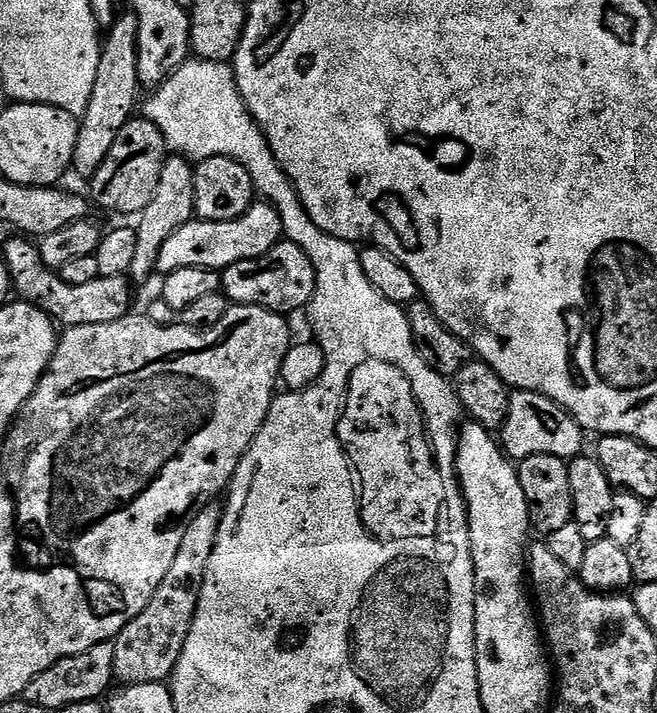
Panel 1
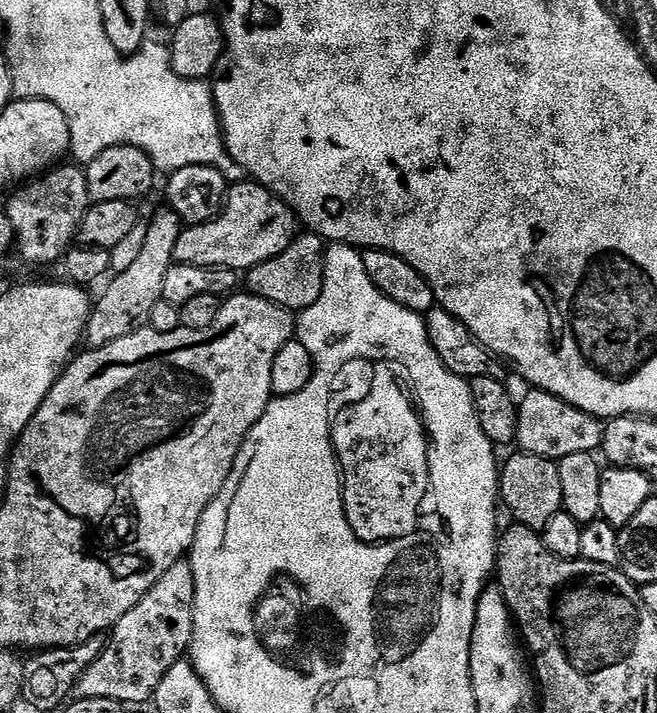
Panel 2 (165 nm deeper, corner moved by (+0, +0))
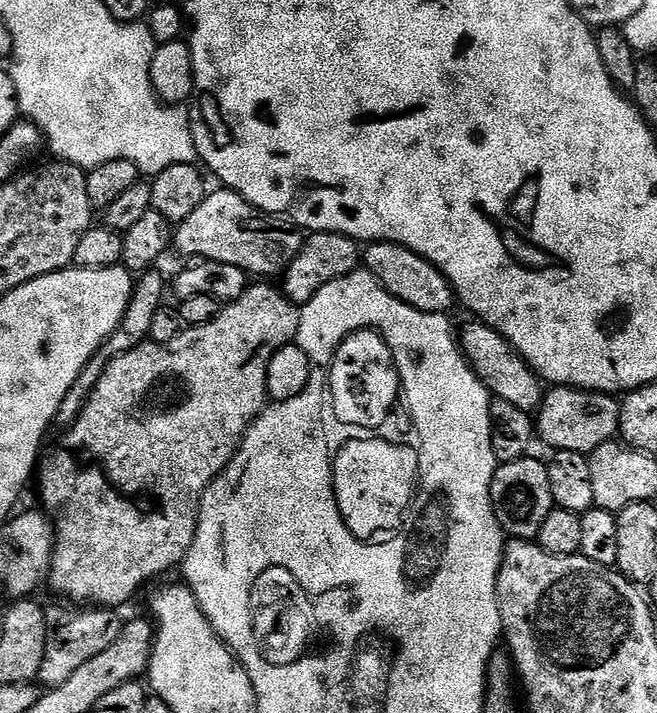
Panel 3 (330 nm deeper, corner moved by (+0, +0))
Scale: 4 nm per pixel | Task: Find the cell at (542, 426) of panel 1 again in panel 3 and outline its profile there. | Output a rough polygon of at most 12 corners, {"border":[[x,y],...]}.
{"border":[[549,387],[534,416],[539,443],[587,454],[620,431],[607,392]]}

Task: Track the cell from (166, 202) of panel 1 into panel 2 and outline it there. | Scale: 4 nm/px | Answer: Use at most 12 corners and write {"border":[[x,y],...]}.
{"border":[[154,213],[138,259],[107,281],[83,335],[101,348],[164,298],[182,222]]}

